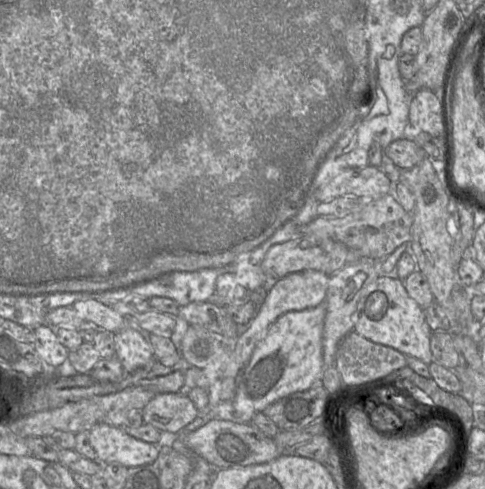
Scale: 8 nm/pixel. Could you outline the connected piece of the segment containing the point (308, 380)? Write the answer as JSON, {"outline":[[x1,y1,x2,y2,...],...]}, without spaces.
{"outline":[[325,300,311,309,290,311,271,326,266,337,255,347,232,400,236,423,250,423,257,412,263,412,273,402,292,393,305,391,321,380,326,310]]}

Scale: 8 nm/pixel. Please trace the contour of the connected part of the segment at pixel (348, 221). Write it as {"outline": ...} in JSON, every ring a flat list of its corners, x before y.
{"outline":[[391,194,352,210,343,217,316,217,302,226,298,235,327,237,345,244,360,255,361,259,380,261,400,245,411,241,412,212,407,212]]}

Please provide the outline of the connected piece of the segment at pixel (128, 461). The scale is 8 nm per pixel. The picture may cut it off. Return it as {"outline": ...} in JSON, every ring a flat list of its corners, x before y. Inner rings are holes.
{"outline":[[99,424,89,431,89,440,101,463,118,462,125,467,136,467,154,462,159,456,159,445,139,440,120,427]]}

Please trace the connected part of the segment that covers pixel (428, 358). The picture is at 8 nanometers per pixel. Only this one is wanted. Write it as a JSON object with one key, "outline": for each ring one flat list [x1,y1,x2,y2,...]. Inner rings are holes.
{"outline":[[379,276,365,289,352,314,354,331,372,342,392,347,429,365,433,362,430,349,432,330,426,322,423,308,408,295,403,281]]}

